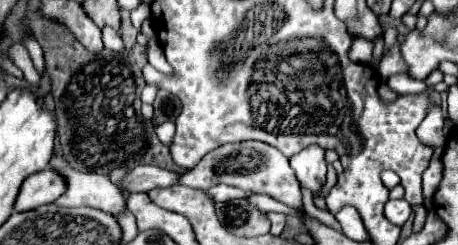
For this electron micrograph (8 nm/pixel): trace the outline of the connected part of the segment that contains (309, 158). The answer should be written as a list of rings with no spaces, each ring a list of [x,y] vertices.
[[[308,145],[294,157],[290,157],[290,165],[296,171],[296,177],[302,187],[308,187],[313,193],[313,200],[320,209],[326,209],[326,196],[319,194],[320,187],[326,181],[326,159],[324,149],[318,145]]]

